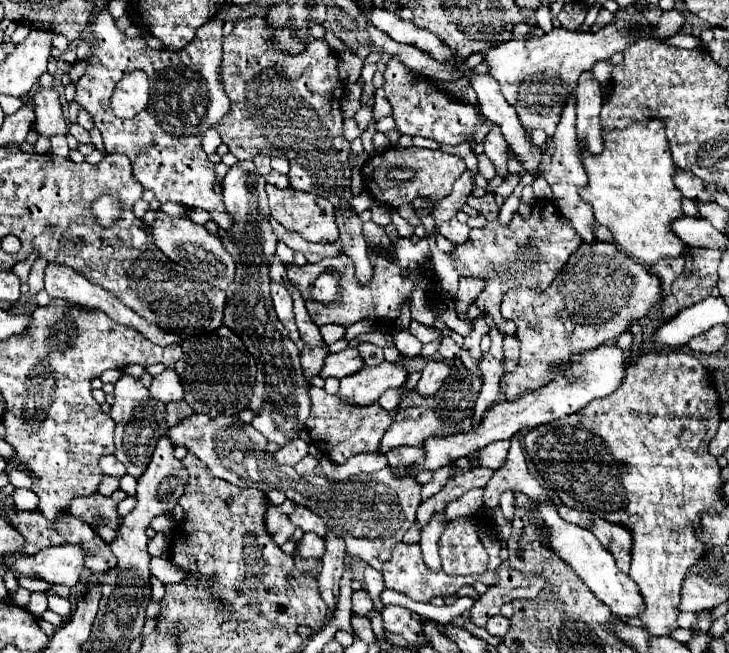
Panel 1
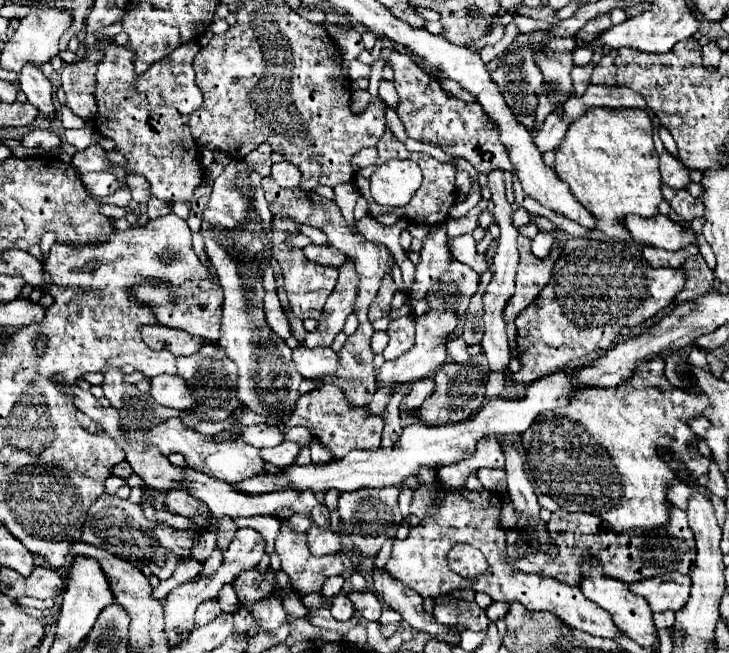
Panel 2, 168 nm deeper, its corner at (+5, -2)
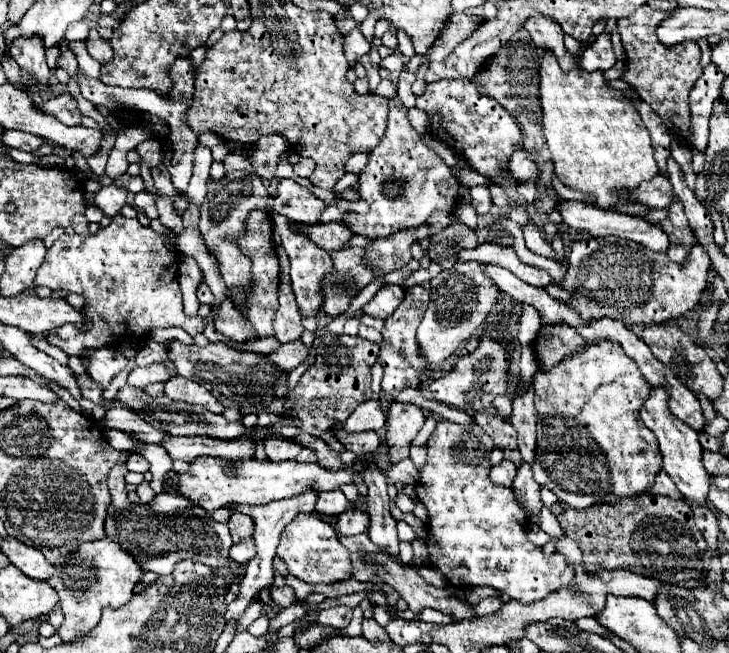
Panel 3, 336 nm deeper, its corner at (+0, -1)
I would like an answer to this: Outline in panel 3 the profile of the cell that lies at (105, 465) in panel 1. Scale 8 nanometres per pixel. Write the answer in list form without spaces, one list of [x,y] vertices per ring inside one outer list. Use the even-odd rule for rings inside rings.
[[[131,454],[125,466],[127,466],[129,472],[141,472],[141,474],[145,474],[149,470],[149,462],[141,454]]]

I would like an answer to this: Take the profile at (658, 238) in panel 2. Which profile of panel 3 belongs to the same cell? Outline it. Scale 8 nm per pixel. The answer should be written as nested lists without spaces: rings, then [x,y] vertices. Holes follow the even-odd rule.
[[[549,188],[545,192],[553,196],[555,206],[559,208],[559,212],[563,216],[563,222],[567,226],[575,228],[575,230],[583,230],[583,232],[587,232],[587,234],[591,234],[595,238],[599,238],[599,236],[619,236],[619,238],[627,238],[627,240],[633,240],[633,242],[643,244],[645,248],[649,248],[653,252],[667,252],[667,248],[669,248],[669,236],[667,236],[667,232],[661,226],[643,220],[641,216],[629,216],[629,214],[615,212],[615,210],[601,210],[601,208],[597,208],[593,204],[583,202],[583,200],[565,200],[553,188]]]

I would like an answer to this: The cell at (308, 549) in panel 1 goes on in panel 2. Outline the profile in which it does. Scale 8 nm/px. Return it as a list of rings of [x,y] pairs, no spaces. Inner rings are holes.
[[[312,527],[308,531],[308,543],[312,555],[338,553],[342,549],[342,531],[334,531],[332,527],[324,527],[324,531],[320,531],[318,527]]]

